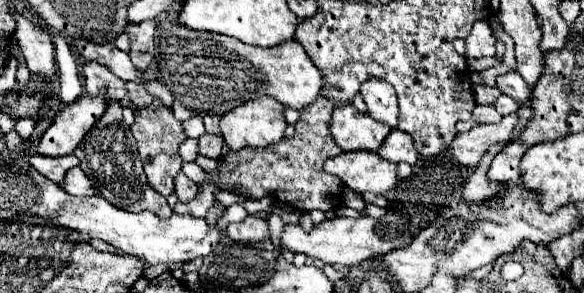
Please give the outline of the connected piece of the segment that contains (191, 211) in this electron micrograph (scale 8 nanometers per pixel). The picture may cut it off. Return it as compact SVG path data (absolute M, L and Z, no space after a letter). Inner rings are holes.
M319 95L319 101L315 105L307 105L307 109L301 109L299 119L295 123L295 135L291 139L283 139L269 147L243 147L239 151L233 151L227 155L227 163L219 165L219 175L207 175L209 179L223 183L221 187L213 187L209 183L199 187L199 195L189 201L181 203L177 201L173 207L173 213L179 215L193 215L193 217L205 217L207 211L217 203L215 191L235 187L249 199L261 199L265 195L297 209L297 211L329 211L335 209L341 195L341 181L335 175L329 175L323 171L323 163L327 157L335 157L343 153L331 133L329 133L329 121L333 113L333 103L327 101L323 95Z

